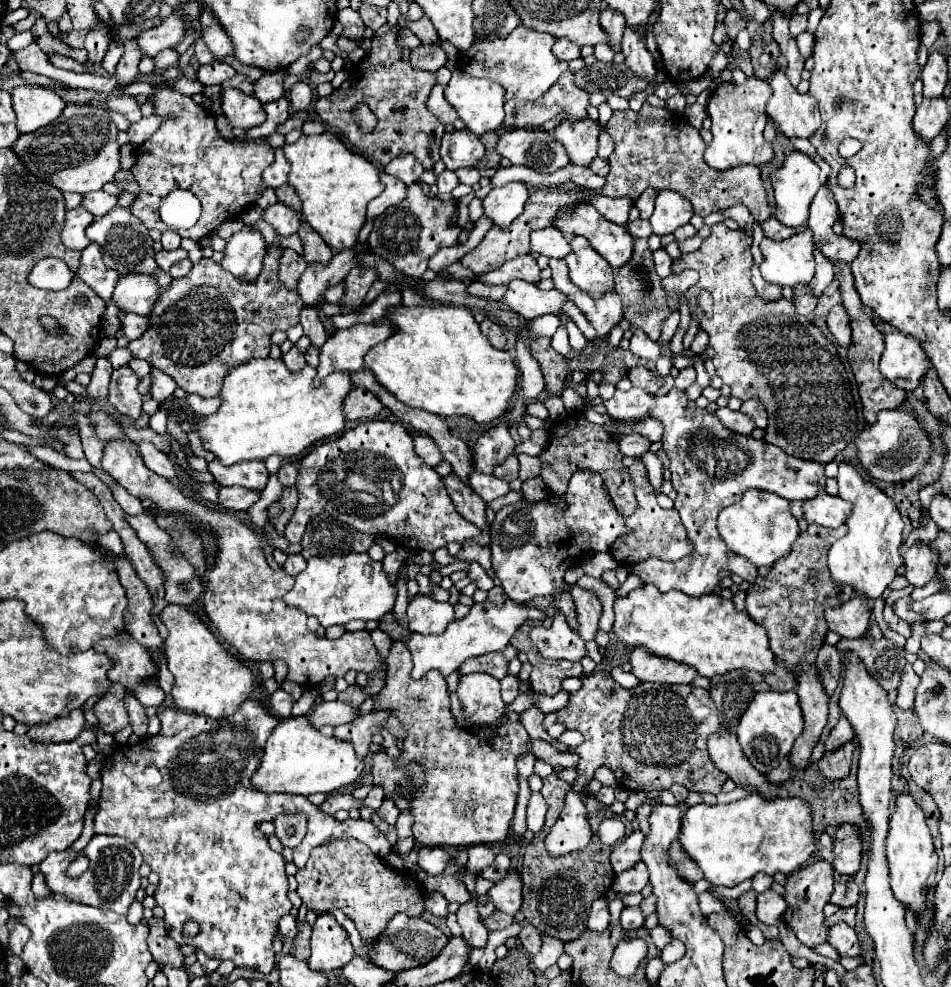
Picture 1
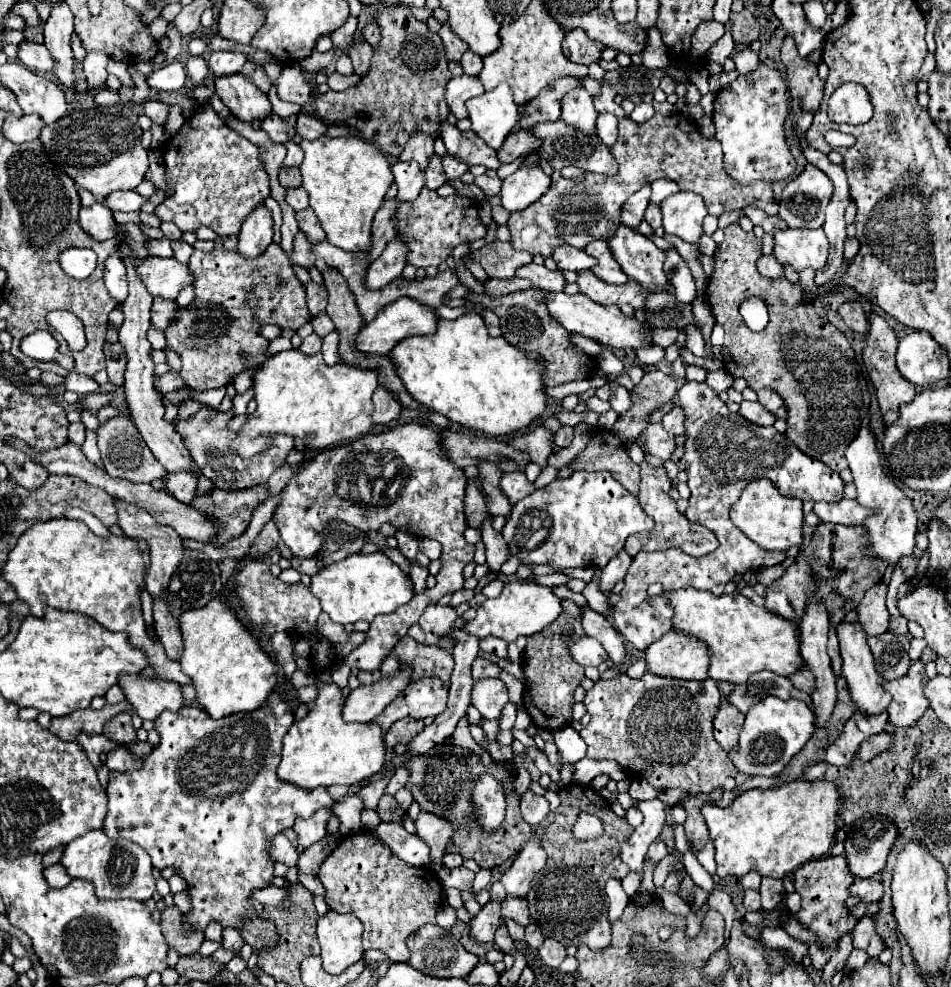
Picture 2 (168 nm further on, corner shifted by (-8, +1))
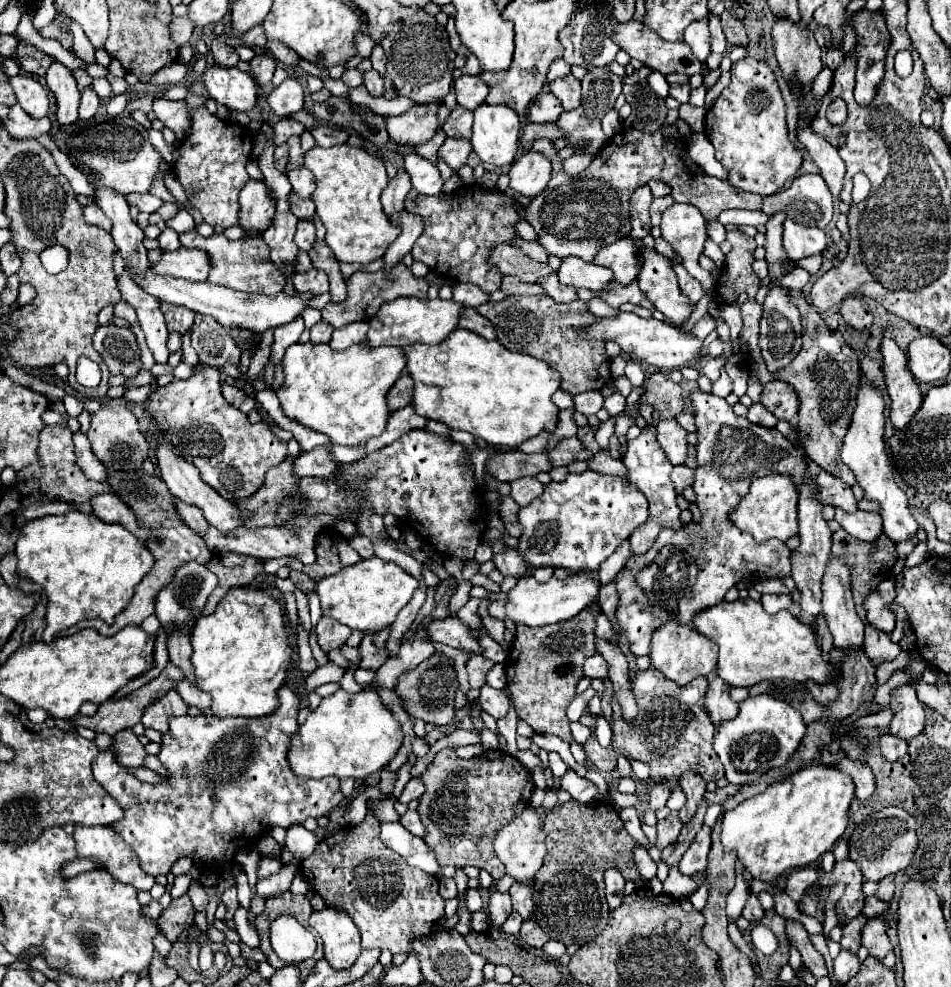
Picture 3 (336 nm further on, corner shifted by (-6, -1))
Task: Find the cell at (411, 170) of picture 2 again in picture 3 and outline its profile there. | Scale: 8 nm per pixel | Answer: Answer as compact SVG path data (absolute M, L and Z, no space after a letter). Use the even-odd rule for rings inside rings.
M410 153L410 155L406 155L404 167L406 167L408 175L412 177L412 187L418 189L420 193L438 195L442 191L444 179L440 177L440 171L432 161L420 157L418 153Z

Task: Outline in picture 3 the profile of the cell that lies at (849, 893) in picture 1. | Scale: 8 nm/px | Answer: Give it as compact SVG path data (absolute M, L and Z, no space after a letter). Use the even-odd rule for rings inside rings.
M886 877L878 883L878 891L876 895L882 899L882 901L892 901L894 897L894 877Z

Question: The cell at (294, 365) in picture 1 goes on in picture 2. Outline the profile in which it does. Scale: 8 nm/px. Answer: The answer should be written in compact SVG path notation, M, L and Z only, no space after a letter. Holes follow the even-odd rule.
M312 333L312 335L308 335L308 337L302 341L300 351L302 351L304 355L314 355L314 353L320 351L320 345L322 345L320 337L316 337L316 333Z

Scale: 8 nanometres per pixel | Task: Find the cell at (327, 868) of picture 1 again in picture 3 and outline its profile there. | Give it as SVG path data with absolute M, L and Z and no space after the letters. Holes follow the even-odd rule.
M368 809L360 825L344 827L336 835L322 839L314 853L302 861L302 873L320 897L324 897L332 907L344 909L352 917L362 935L362 949L376 947L388 949L394 955L408 953L410 935L416 933L420 937L428 933L434 923L444 917L444 899L438 895L438 879L410 867L398 853L394 853L380 841L380 821L372 813L372 809Z

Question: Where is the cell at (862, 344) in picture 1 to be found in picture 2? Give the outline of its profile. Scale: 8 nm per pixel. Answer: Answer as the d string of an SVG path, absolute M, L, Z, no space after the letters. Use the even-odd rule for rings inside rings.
M870 313L868 317L870 321L870 331L868 331L868 341L866 341L866 347L864 347L864 367L870 375L870 381L874 385L874 391L876 391L876 399L878 399L878 405L880 405L880 413L884 417L884 421L890 425L896 421L898 417L898 407L902 403L910 403L916 395L916 387L908 381L904 381L904 377L900 377L898 369L896 369L896 363L894 363L894 355L896 355L896 333L888 327L886 319L878 317L876 313Z

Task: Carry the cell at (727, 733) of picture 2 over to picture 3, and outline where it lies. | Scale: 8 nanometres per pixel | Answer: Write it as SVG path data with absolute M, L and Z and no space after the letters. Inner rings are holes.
M716 677L714 681L708 683L704 703L708 707L708 713L710 713L710 719L714 725L718 725L720 721L726 721L726 719L734 719L734 715L738 715L738 703L732 701L730 689L732 687L728 683L724 683L720 677Z

